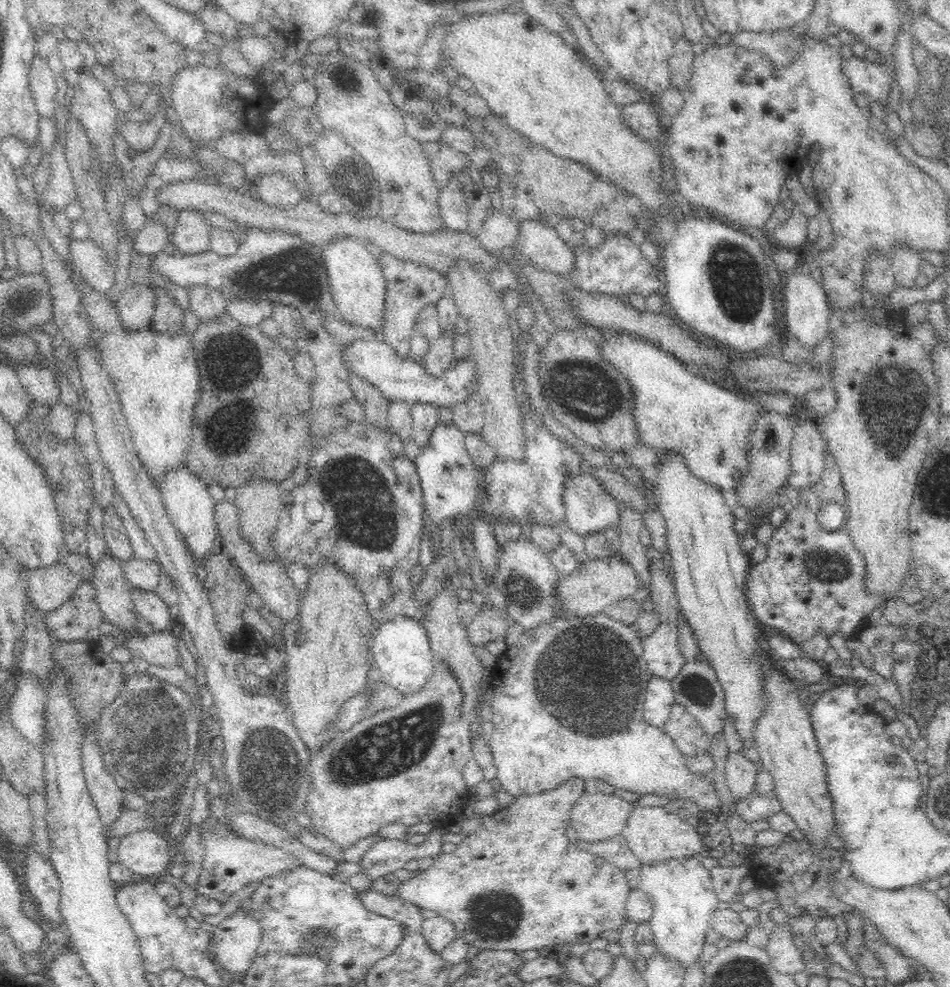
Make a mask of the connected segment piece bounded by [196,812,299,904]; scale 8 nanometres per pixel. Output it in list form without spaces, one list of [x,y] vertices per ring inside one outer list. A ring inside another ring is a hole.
[[[230,812],[224,814],[224,818],[206,818],[201,824],[196,825],[200,829],[200,843],[204,849],[205,859],[203,860],[203,872],[200,875],[200,882],[198,882],[198,894],[217,900],[224,904],[230,900],[232,894],[244,889],[252,883],[260,883],[265,877],[272,876],[283,870],[293,869],[299,865],[294,855],[274,846],[273,844],[266,843],[262,840],[254,838],[244,838],[229,826]]]

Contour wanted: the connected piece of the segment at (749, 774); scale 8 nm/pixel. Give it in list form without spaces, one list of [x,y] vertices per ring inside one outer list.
[[[741,751],[729,752],[725,763],[725,778],[735,800],[740,800],[752,792],[759,773],[755,763]]]

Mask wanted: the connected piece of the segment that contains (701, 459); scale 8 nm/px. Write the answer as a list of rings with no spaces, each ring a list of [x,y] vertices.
[[[610,328],[600,330],[600,338],[594,341],[600,347],[600,355],[604,362],[626,379],[628,391],[632,391],[632,419],[638,431],[639,445],[648,449],[655,449],[658,457],[667,453],[680,453],[689,469],[704,482],[715,484],[720,488],[736,488],[748,471],[748,436],[752,431],[752,424],[756,417],[764,414],[759,404],[752,399],[746,399],[734,391],[720,387],[710,380],[706,380],[692,368],[687,367],[669,352],[664,352],[650,341]]]

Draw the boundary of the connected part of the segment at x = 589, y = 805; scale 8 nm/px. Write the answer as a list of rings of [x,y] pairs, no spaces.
[[[584,792],[570,810],[569,828],[575,835],[574,840],[591,843],[592,841],[605,841],[613,836],[620,835],[626,828],[632,808],[633,804],[611,792]]]

